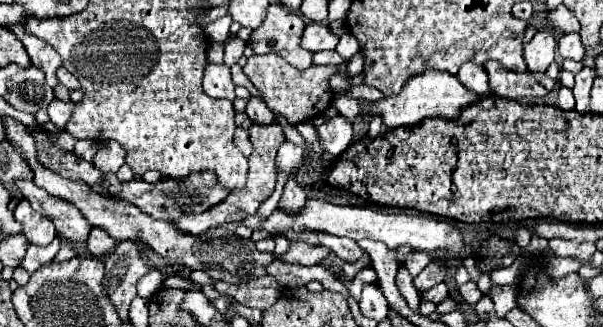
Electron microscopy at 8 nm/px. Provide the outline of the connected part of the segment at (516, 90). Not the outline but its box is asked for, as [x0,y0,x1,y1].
[485,61,547,101]

